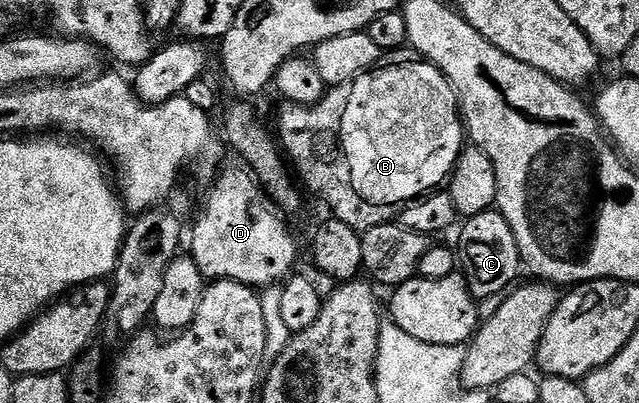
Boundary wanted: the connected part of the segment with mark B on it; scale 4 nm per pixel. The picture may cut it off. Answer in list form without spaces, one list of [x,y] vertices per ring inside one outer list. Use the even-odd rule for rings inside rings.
[[[417,62],[418,64],[398,64],[395,68],[379,67],[358,77],[353,84],[349,85],[350,97],[348,98],[348,110],[344,110],[344,122],[342,123],[342,152],[346,155],[346,161],[352,174],[352,186],[356,194],[364,203],[375,210],[387,210],[394,208],[397,204],[409,205],[427,194],[433,193],[437,184],[445,185],[448,177],[454,170],[454,164],[464,151],[464,121],[460,115],[458,101],[454,90],[445,76],[434,67],[433,64]]]

